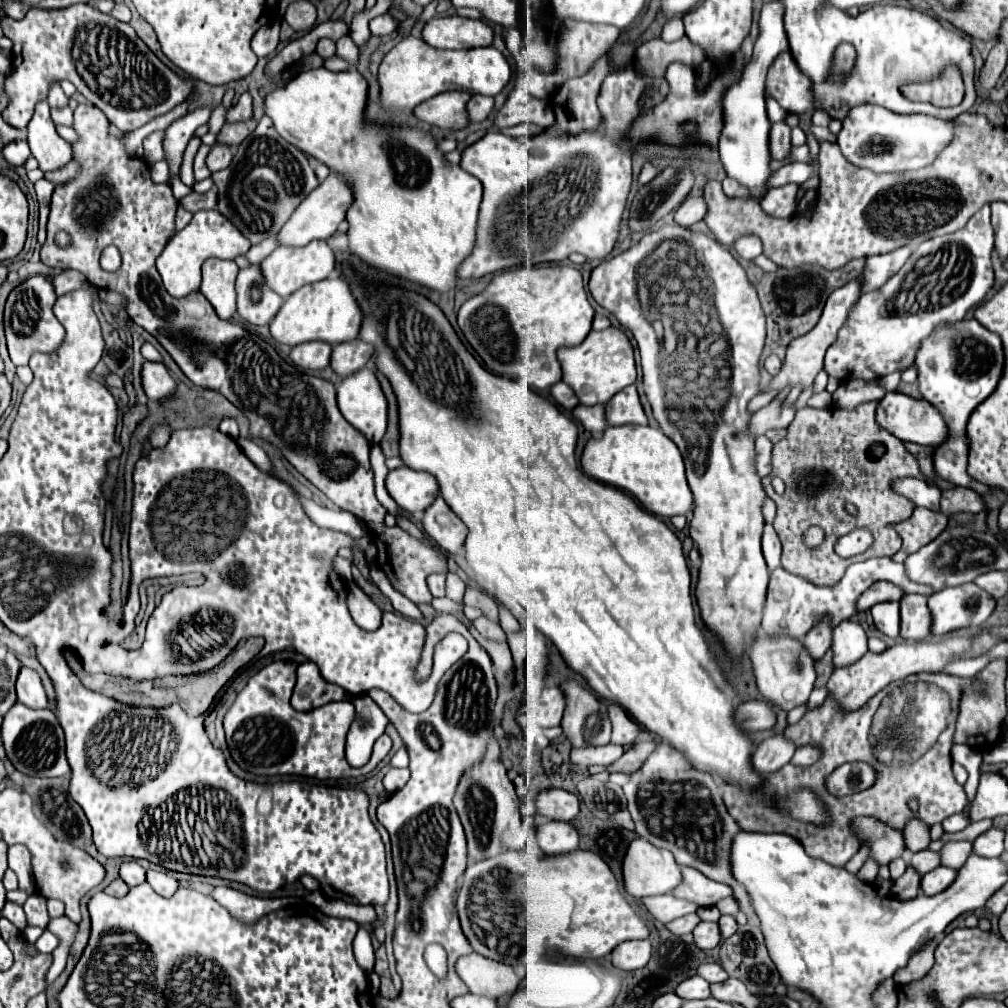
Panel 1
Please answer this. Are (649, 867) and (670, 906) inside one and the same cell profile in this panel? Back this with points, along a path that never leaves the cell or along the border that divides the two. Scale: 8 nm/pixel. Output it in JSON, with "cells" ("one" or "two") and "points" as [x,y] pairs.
{"cells":"two","points":[[641,900],[644,899],[644,897],[651,897],[654,895],[672,894]]}

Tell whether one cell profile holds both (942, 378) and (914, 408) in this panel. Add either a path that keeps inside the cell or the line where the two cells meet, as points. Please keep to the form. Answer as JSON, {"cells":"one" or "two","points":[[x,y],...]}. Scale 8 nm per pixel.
{"cells":"two","points":[[922,398],[937,408],[939,414],[944,418],[947,430],[949,431],[947,440],[933,448]]}

